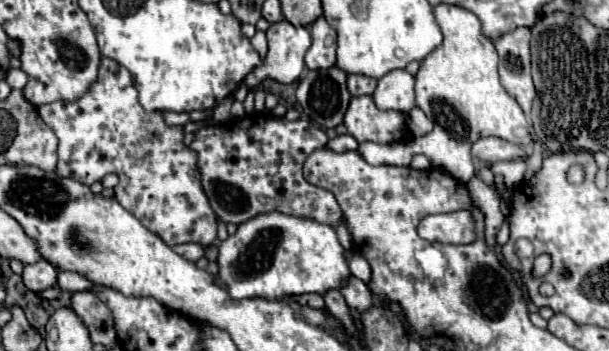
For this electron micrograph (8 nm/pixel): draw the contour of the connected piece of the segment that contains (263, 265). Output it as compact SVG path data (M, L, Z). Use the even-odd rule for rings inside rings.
M280 211L256 215L254 219L240 223L236 233L220 243L218 265L220 265L220 271L218 271L220 283L228 287L234 299L244 299L244 297L282 299L290 293L320 293L322 295L328 289L338 289L342 279L350 275L348 261L344 259L344 249L338 243L338 237L330 225L324 225L306 217L286 215Z

